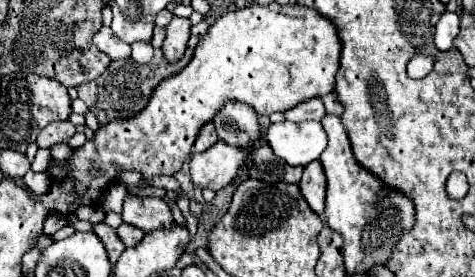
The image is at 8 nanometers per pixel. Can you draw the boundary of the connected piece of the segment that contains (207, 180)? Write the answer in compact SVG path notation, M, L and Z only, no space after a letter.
M223 141L215 143L203 153L193 153L191 157L191 181L195 187L219 191L227 187L233 177L241 171L245 153Z

